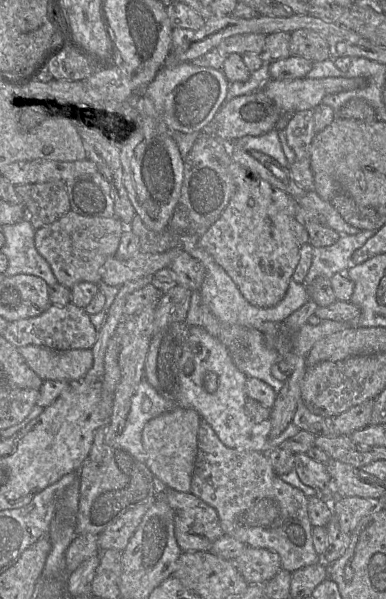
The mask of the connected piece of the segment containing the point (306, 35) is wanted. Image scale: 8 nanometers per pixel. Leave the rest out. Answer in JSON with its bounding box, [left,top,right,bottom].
[290,29,330,62]

